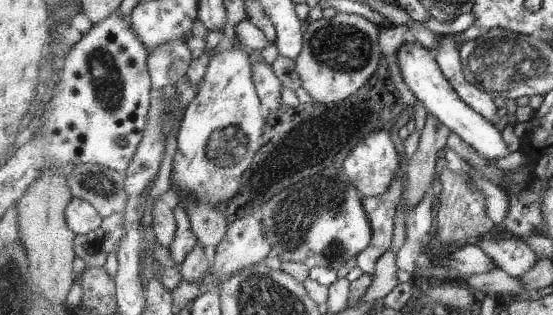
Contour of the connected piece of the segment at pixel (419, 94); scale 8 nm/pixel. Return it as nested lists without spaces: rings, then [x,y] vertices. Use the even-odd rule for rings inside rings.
[[[411,40],[402,44],[402,48],[396,54],[396,62],[398,62],[404,84],[408,86],[413,96],[423,104],[429,113],[434,114],[442,124],[446,124],[451,132],[460,136],[464,142],[472,146],[488,162],[494,162],[498,158],[508,156],[510,150],[508,150],[508,145],[500,130],[497,130],[491,122],[488,122],[460,100],[458,93],[446,80],[433,55],[429,49]]]

